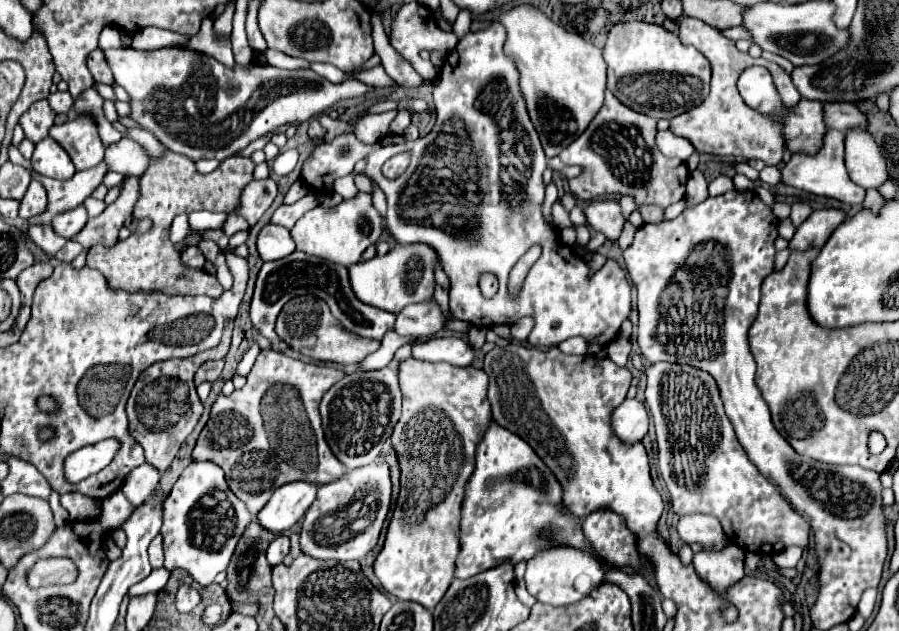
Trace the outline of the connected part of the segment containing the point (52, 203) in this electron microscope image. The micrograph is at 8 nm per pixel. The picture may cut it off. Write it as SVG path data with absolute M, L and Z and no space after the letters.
M101 161L101 165L95 165L87 171L79 171L75 173L71 179L67 181L57 181L57 179L45 179L37 173L33 173L33 179L43 181L47 193L49 193L49 207L45 213L29 219L29 223L51 223L51 219L57 213L63 213L67 209L73 209L77 205L81 205L93 191L95 187L103 181L103 177L109 173L109 167L105 161Z

